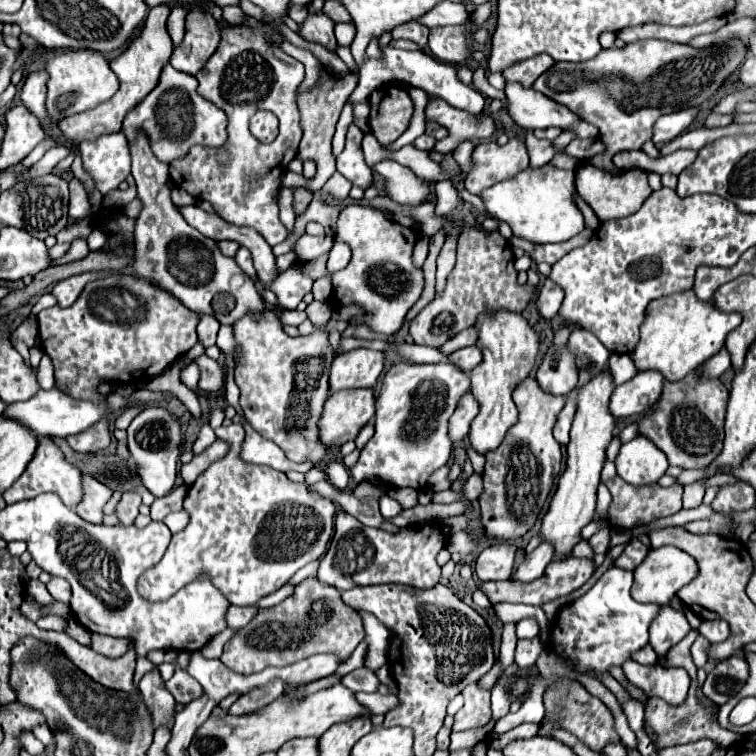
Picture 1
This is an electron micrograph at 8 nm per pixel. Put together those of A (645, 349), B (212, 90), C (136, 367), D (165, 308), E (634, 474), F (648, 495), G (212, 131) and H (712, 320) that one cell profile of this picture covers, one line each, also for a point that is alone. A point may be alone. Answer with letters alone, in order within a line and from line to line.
A H
B
C D
E
F
G

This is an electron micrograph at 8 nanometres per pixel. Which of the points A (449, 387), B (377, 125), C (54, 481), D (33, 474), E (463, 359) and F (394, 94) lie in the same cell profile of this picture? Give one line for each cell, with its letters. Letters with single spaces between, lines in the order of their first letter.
A
B F
C D
E

